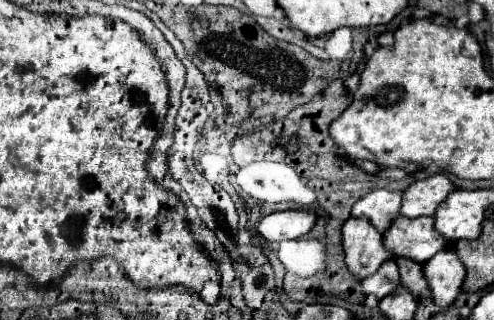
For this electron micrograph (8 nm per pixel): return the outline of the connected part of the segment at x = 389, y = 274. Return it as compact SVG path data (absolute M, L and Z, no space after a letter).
M392 259L382 263L382 267L374 275L362 279L362 291L366 295L372 293L378 299L392 293L398 285L400 285L400 275L398 275L398 267L396 267L396 263Z

